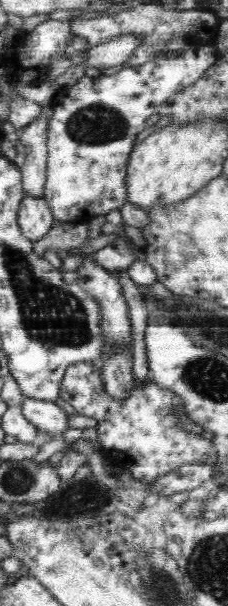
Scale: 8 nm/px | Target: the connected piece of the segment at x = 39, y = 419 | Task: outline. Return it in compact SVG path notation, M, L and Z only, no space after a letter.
M26 397L22 403L22 412L38 430L51 436L61 437L69 428L69 415L54 401Z

